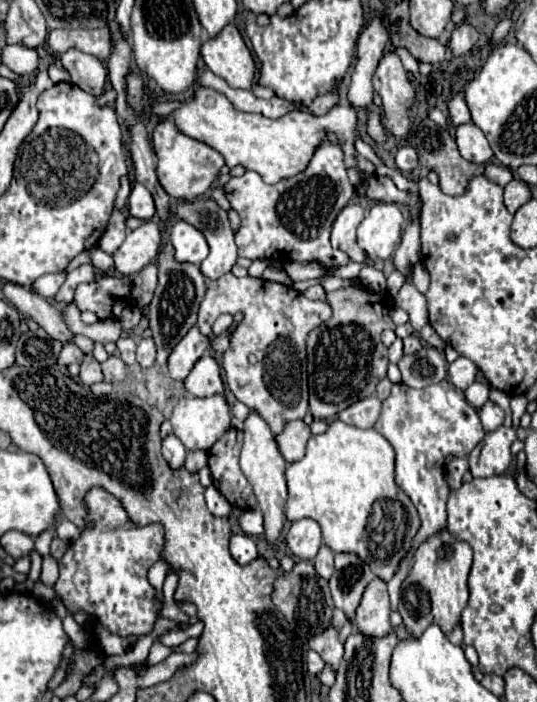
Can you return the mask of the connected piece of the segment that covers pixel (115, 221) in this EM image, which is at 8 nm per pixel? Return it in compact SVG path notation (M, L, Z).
M113 210L111 214L111 220L109 220L109 226L101 238L101 250L107 252L109 256L115 254L115 250L123 244L127 236L127 226L125 226L125 218L119 210Z

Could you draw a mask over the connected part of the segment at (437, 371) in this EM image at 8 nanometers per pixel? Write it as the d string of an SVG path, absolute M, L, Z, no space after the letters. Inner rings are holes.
M423 346L419 352L403 356L397 366L403 382L411 388L425 388L447 376L447 358L433 346Z

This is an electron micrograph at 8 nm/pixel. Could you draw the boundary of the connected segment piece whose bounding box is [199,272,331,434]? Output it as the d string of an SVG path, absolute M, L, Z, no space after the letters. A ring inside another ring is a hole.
M231 272L223 274L219 280L209 282L207 294L199 308L199 330L207 336L211 336L211 326L219 318L219 314L237 314L243 312L243 322L239 324L237 332L231 336L231 346L223 354L223 368L227 376L227 386L235 394L237 400L245 402L253 410L257 410L263 418L267 418L267 424L273 428L273 434L281 434L285 424L291 420L303 420L307 414L307 372L305 372L305 336L317 328L317 324L323 324L331 316L331 308L325 302L313 302L307 300L303 294L295 292L289 286L277 284L277 282L265 282L257 278L235 278ZM249 354L255 354L257 362L249 362Z

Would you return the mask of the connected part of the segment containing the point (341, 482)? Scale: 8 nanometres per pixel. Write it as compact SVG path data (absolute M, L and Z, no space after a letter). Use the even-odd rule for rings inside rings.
M341 420L331 422L325 434L309 438L305 456L291 464L285 476L289 488L289 498L285 504L287 520L295 522L301 518L313 518L323 530L325 546L329 546L333 552L357 554L383 582L393 578L401 560L411 552L411 544L421 526L421 520L409 496L395 484L395 450L377 430L357 428Z

